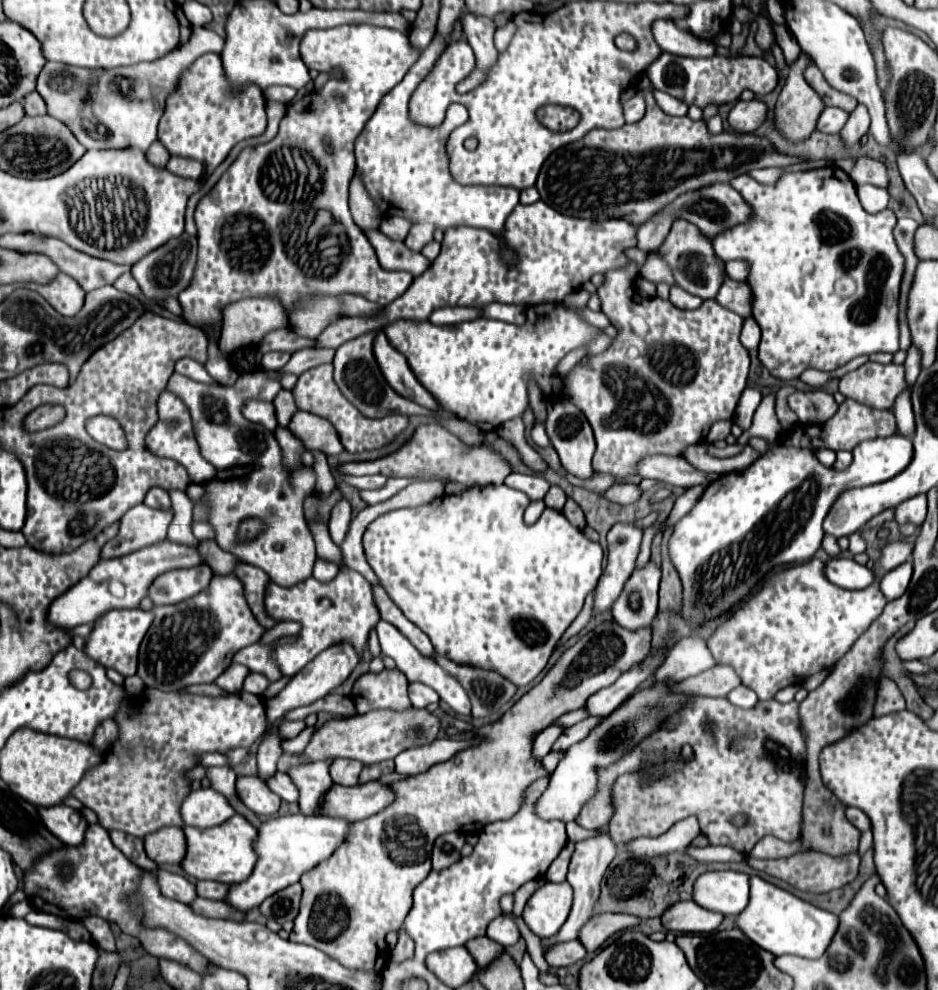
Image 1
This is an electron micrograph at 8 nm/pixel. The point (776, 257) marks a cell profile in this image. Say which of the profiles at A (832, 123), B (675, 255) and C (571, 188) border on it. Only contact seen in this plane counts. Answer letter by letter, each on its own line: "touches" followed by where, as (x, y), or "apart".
A: apart
B: touches (716, 254)
C: touches (738, 176)

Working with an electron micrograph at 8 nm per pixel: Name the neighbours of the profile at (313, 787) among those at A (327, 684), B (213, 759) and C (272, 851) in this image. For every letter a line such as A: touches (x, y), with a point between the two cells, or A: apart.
A: apart
B: apart
C: touches (307, 816)

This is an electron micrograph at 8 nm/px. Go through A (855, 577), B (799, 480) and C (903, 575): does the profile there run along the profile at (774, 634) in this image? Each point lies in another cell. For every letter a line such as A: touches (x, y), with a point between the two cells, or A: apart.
A: touches (843, 587)
B: touches (765, 579)
C: touches (882, 592)

